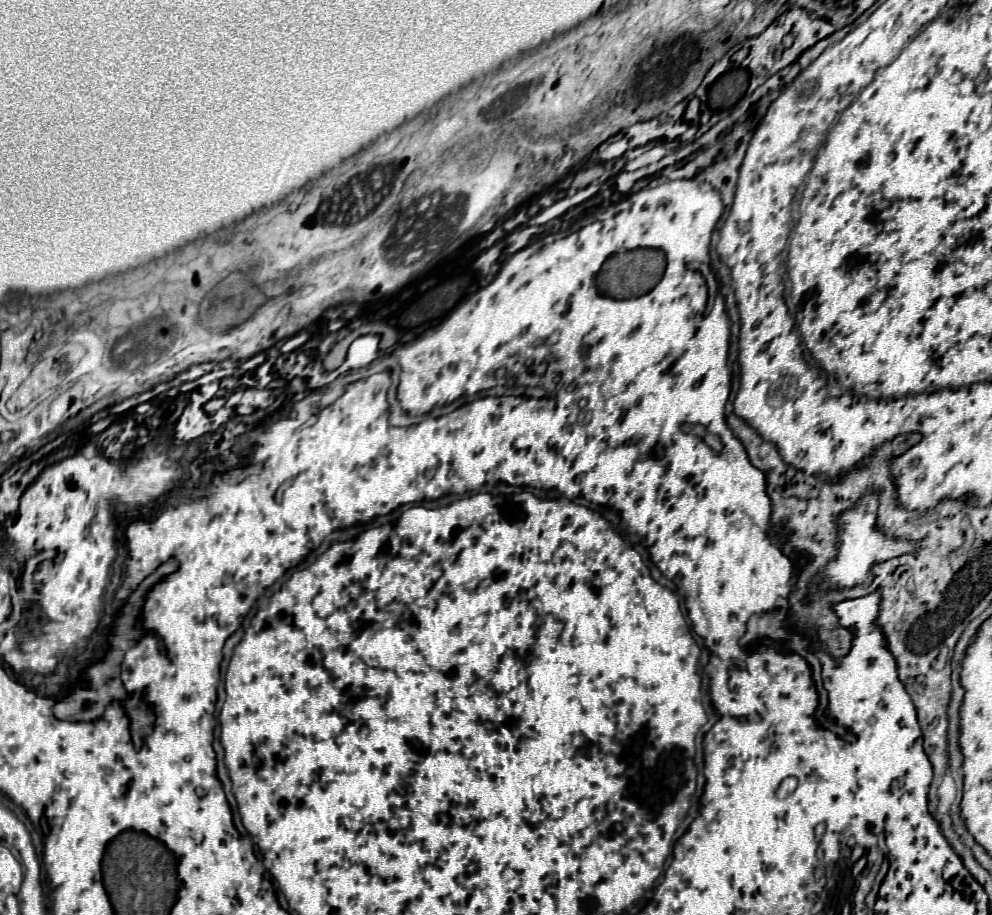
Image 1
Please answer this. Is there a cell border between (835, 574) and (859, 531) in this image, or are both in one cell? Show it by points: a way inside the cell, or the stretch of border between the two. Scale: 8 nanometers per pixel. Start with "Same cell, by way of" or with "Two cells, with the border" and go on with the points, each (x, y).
Same cell, by way of (853, 554)

